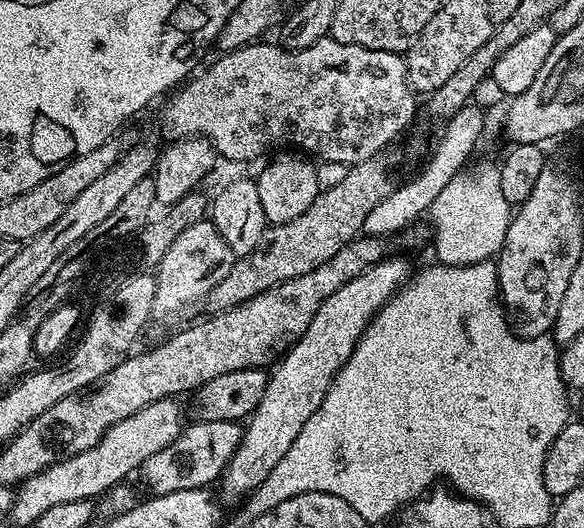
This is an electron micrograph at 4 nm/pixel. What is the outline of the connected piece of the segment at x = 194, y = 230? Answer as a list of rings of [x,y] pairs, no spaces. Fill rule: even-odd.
[[[207,218],[183,229],[155,268],[156,292],[152,319],[155,322],[172,323],[175,319],[182,318],[195,303],[203,304],[210,289],[214,289],[214,285],[218,285],[222,277],[230,273],[233,262],[230,245],[222,241],[222,233],[218,233],[218,229]]]

